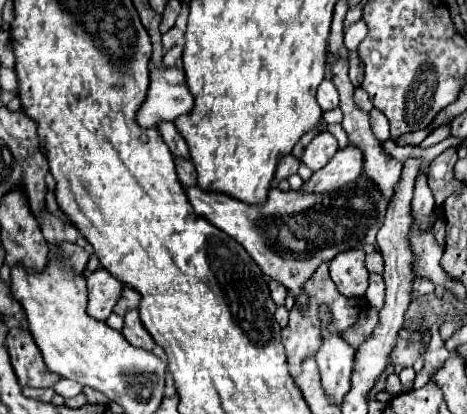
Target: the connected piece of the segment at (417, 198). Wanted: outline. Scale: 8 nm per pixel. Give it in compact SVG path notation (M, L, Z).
M420 172L416 178L416 186L414 186L414 198L412 198L412 210L416 214L416 218L420 222L430 222L426 218L430 218L432 210L434 210L434 198L432 198L432 190L426 184L426 174Z

